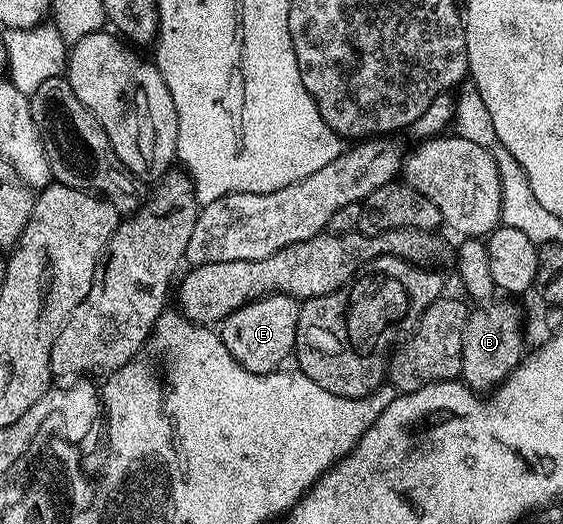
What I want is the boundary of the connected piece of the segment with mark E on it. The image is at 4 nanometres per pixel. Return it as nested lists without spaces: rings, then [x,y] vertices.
[[[266,294],[263,298],[252,298],[223,319],[221,337],[225,348],[229,348],[231,355],[249,372],[272,374],[286,363],[283,362],[286,358],[292,357],[299,307],[300,303],[287,294]]]

